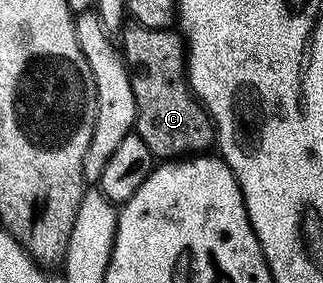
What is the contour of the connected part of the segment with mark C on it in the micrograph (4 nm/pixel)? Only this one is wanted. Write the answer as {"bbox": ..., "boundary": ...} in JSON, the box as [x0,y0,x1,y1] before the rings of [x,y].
{"bbox":[119,23,215,159],"boundary":[[[136,23],[126,24],[120,30],[120,37],[119,48],[125,58],[125,67],[129,71],[129,82],[131,91],[135,95],[135,107],[137,108],[133,127],[139,139],[147,143],[154,158],[185,159],[190,155],[201,155],[212,150],[215,145],[215,126],[205,106],[196,100],[194,95],[175,95],[175,91],[171,95],[171,89],[169,89],[171,81],[175,81],[171,73],[177,73],[179,67],[187,67],[187,61],[179,61],[179,57],[187,57],[187,55],[179,55],[179,43],[183,39],[175,39],[175,31],[172,28],[152,29]]]}

